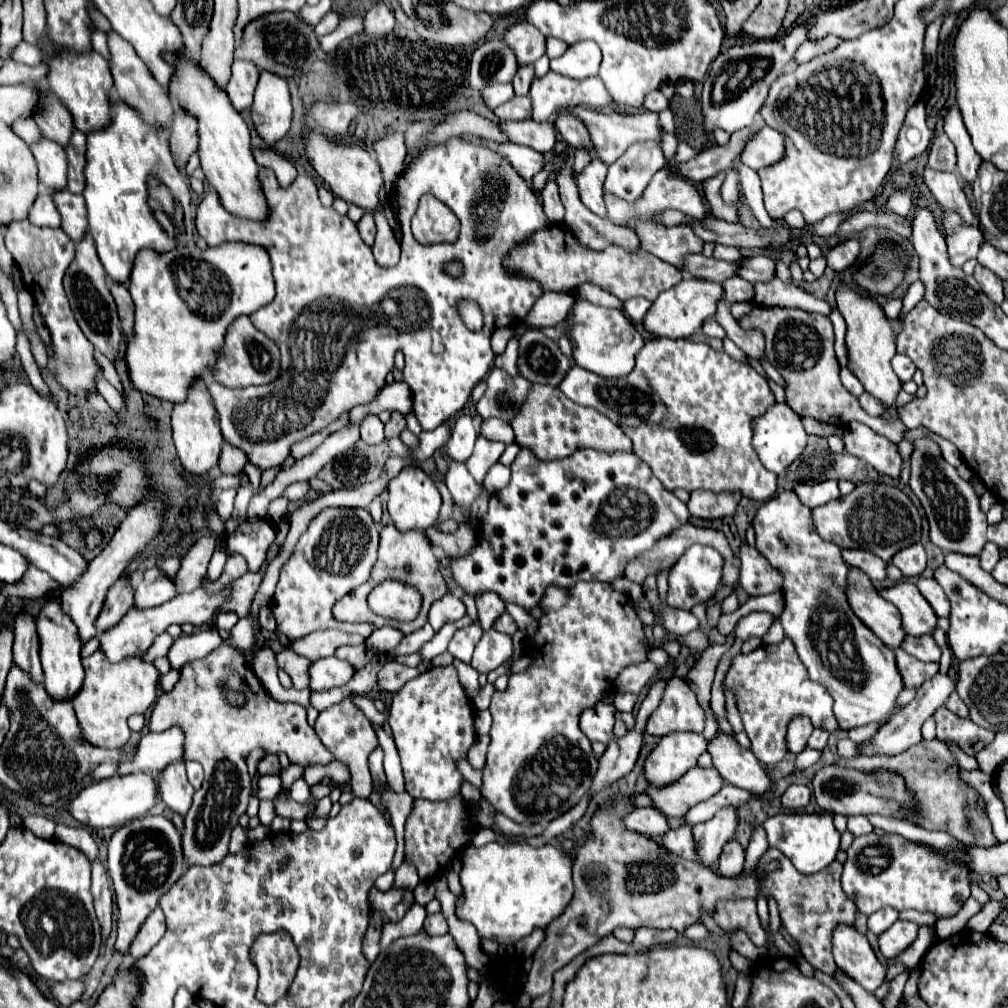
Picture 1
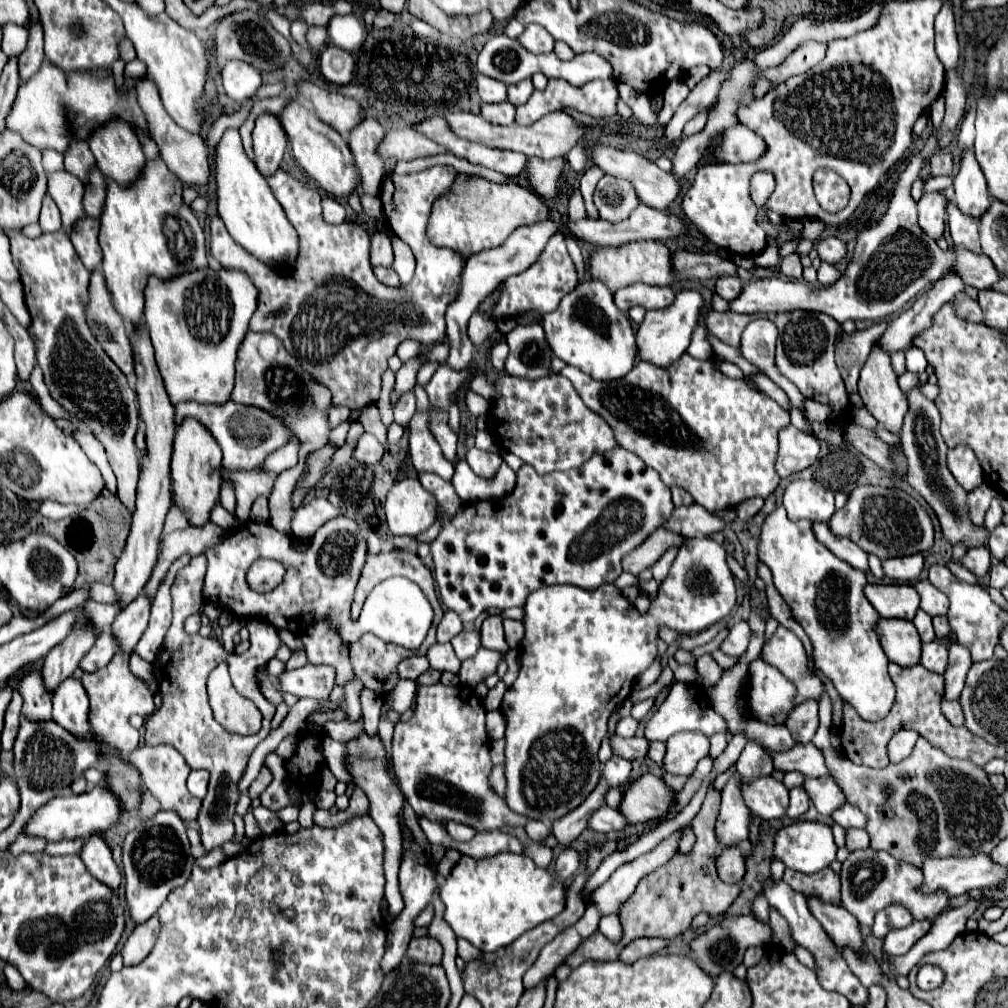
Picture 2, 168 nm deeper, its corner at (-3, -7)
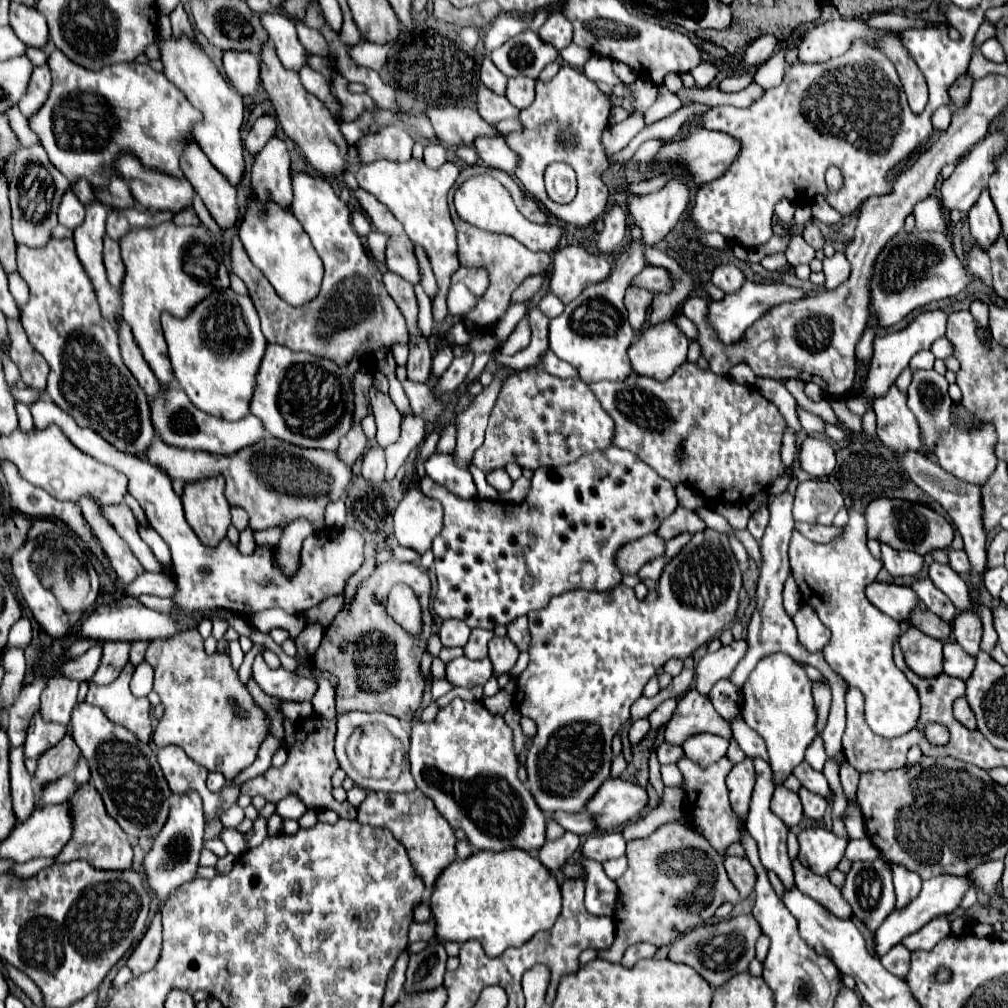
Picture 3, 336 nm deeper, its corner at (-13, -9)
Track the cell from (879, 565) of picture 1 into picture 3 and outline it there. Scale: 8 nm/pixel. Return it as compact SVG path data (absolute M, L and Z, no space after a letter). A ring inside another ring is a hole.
M796 522L794 528L796 528L802 536L806 536L808 540L820 542L820 544L830 542L832 538L836 538L836 536L842 534L842 528L836 528L836 526L818 526L818 524L802 524L802 522Z

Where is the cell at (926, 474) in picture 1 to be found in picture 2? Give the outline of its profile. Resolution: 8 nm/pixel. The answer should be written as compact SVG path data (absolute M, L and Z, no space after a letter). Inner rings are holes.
M916 386L912 392L906 394L910 408L904 416L904 426L902 426L902 448L904 454L908 458L908 484L930 504L930 508L936 512L938 522L942 526L942 534L946 536L946 540L956 546L962 544L966 546L966 550L970 550L972 546L986 546L988 540L988 530L984 526L976 526L970 520L968 514L968 492L956 482L956 478L952 478L952 472L948 470L946 464L946 444L940 436L940 412L936 408L936 404L928 398L924 398L920 394L920 386Z

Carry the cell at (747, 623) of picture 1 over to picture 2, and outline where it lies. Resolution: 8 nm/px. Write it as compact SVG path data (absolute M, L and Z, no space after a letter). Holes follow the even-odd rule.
M738 622L738 624L734 624L734 626L730 628L730 634L728 634L726 640L722 642L720 650L722 650L724 654L728 654L728 656L738 658L738 656L742 656L742 654L746 652L750 638L752 638L752 628L750 628L750 624L748 624L748 622Z

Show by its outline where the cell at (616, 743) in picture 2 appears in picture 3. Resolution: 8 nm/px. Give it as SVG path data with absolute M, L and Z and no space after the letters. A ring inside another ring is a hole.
M660 744L658 748L658 760L660 764L676 764L680 758L684 758L684 750L682 746L674 746L674 744Z

